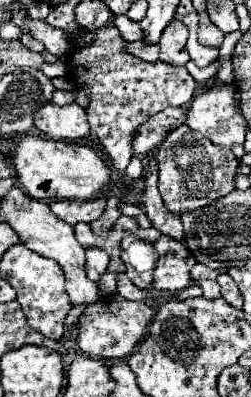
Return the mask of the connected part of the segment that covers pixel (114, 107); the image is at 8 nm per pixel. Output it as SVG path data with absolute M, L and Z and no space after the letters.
M107 25L95 31L97 39L93 45L75 47L67 57L69 63L69 81L75 89L85 89L91 95L91 105L87 109L87 119L101 145L109 153L113 167L119 175L125 175L125 169L133 157L133 133L137 125L145 123L149 117L157 115L169 105L187 105L197 89L195 79L185 67L173 67L169 63L157 61L147 63L123 51L127 41L121 41L115 25Z

